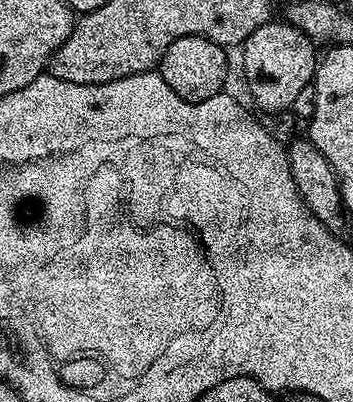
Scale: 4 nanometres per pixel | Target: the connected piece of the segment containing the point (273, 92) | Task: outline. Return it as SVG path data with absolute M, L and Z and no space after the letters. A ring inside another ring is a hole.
M271 20L263 24L263 28L255 28L243 47L245 53L245 82L249 85L249 94L253 102L261 110L269 114L277 114L280 110L288 111L295 104L295 98L303 88L314 81L319 54L313 51L314 39L309 38L297 26L288 21Z

